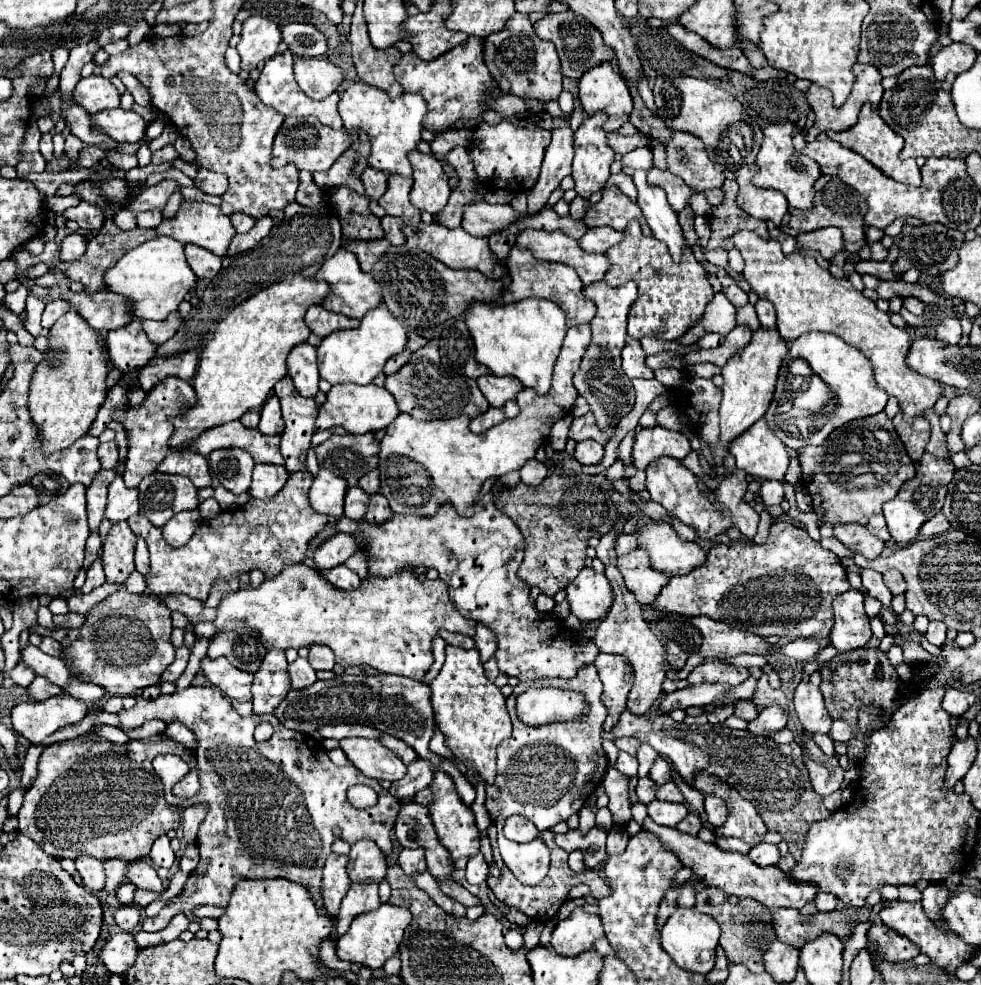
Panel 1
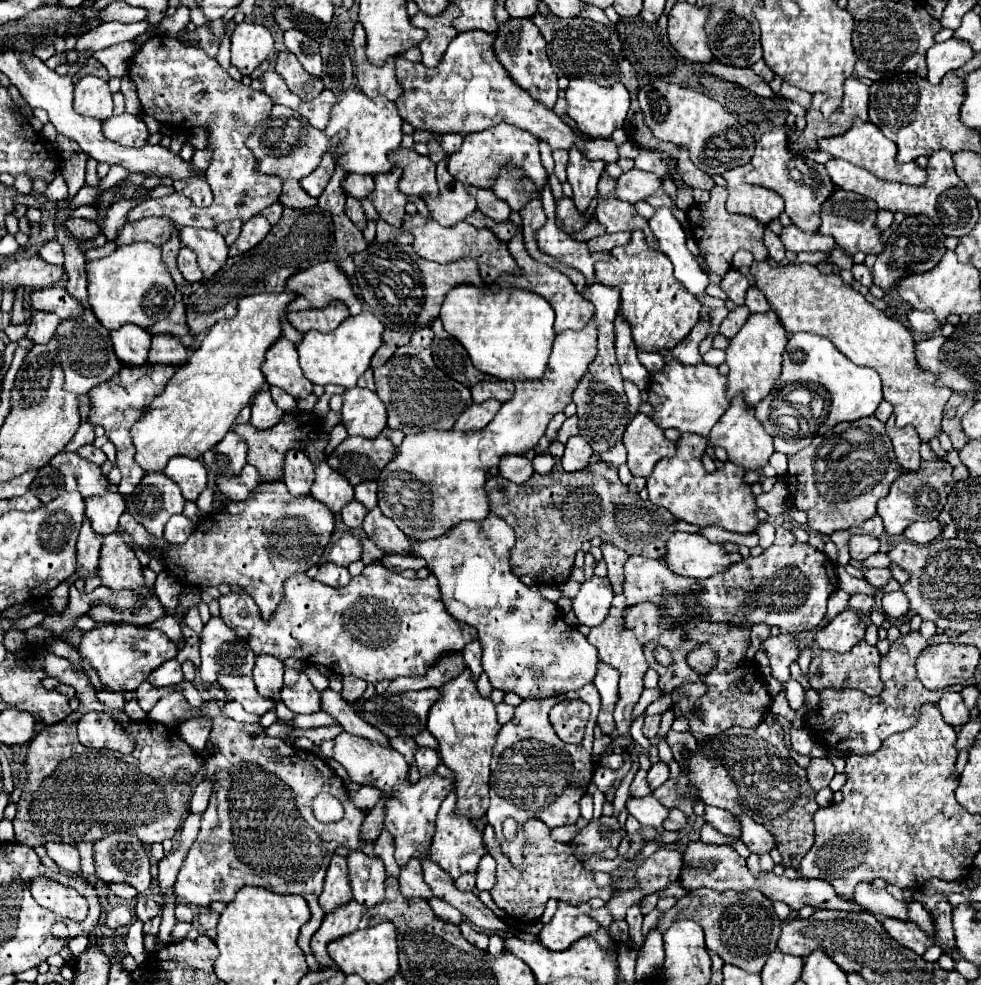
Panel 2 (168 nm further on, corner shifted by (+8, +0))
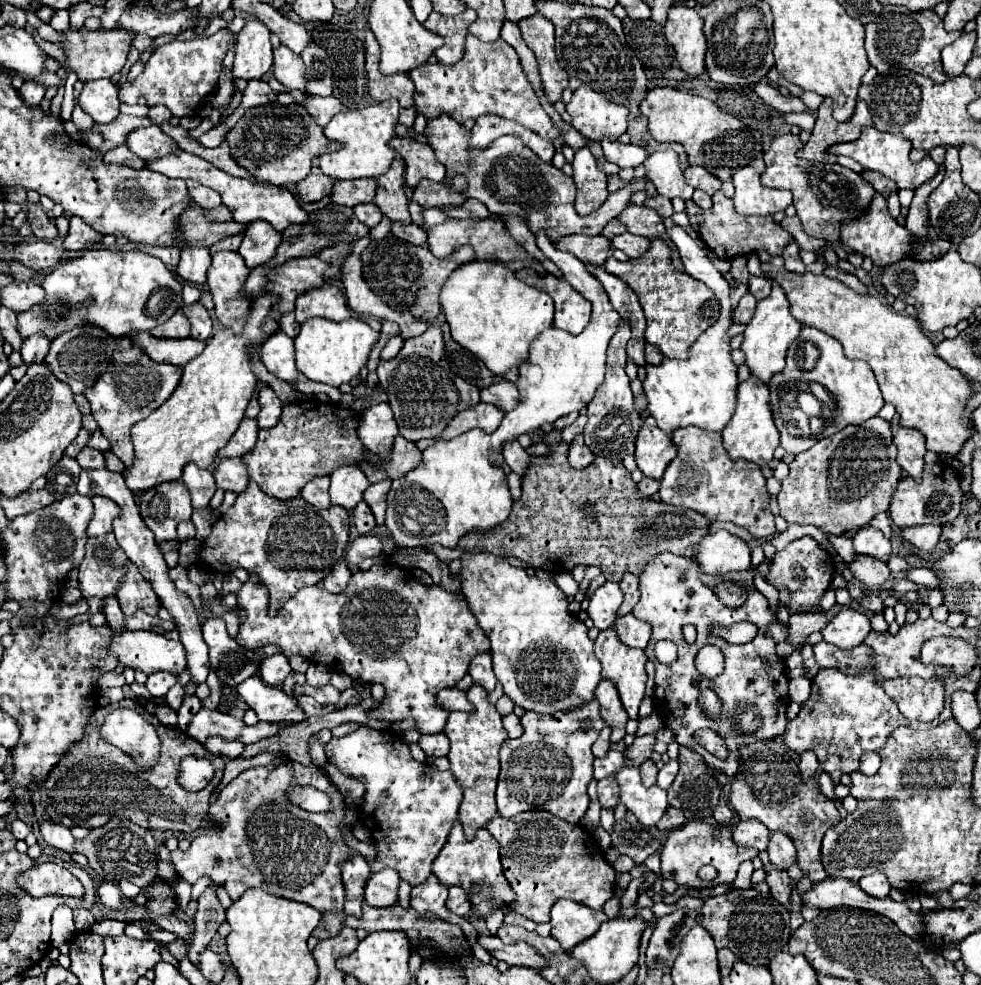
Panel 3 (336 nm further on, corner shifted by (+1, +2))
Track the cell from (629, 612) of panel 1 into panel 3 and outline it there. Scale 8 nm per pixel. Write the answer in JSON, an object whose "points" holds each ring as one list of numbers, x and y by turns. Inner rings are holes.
{"points":[[611,625,609,629,601,631,599,637,595,639,595,655,603,665,603,677,611,679,619,691,621,703,629,715,629,719,637,719,637,711,639,711,639,703,645,697,645,683,647,683,647,673,645,673,645,663,647,663,647,655,643,649,631,649,627,645,623,645,623,641,617,639,615,627]]}

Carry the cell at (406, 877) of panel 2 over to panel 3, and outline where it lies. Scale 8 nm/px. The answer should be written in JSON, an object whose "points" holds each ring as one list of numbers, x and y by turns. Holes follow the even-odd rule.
{"points":[[433,873,427,877,427,881,423,881,423,885,415,885,411,889,411,907,415,911,419,911,419,913,429,911,443,921,457,923,465,931,465,937,471,943,475,959,480,963,489,963,491,956,478,944,479,933,475,931,475,927,467,919,463,919,463,917,451,913,449,909,445,909,445,899,447,899,447,887]]}

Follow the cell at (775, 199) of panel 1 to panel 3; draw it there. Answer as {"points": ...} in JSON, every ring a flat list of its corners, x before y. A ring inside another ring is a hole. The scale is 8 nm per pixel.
{"points":[[755,159,747,167,741,167,733,173,733,203,739,215,773,215,777,211,785,211,791,205,791,191,771,189,759,181,763,171,763,159]]}

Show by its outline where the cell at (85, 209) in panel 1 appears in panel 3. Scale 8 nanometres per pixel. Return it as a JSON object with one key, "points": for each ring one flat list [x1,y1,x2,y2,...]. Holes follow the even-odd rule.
{"points":[[71,217,69,221,69,233,63,241,65,249,87,249,103,239,101,233,95,233,87,223,83,223,79,217]]}

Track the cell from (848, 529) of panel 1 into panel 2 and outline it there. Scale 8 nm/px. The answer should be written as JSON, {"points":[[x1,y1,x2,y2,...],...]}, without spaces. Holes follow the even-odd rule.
{"points":[[854,535,850,539,850,557,856,561,864,561,878,551,878,539,870,535]]}

